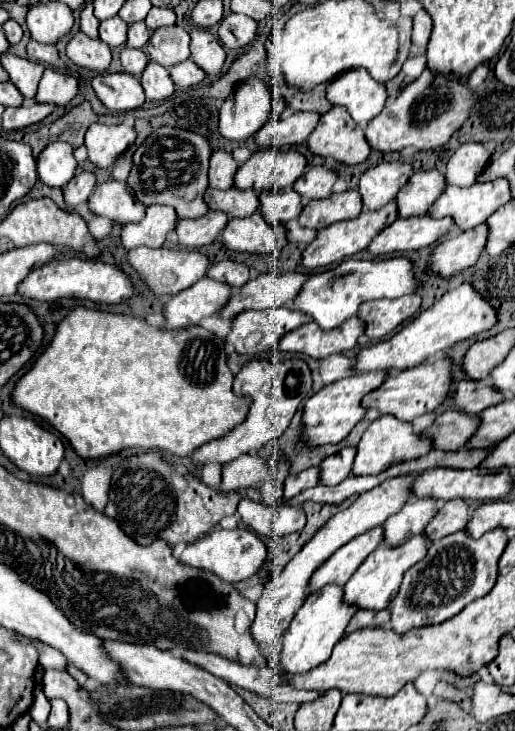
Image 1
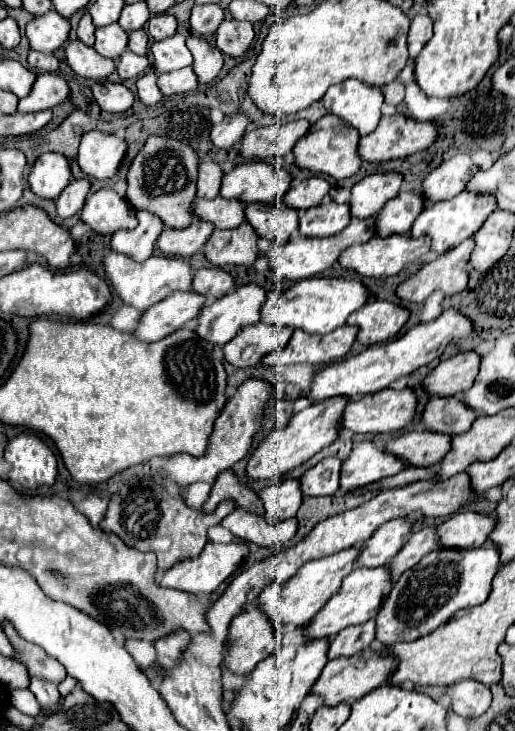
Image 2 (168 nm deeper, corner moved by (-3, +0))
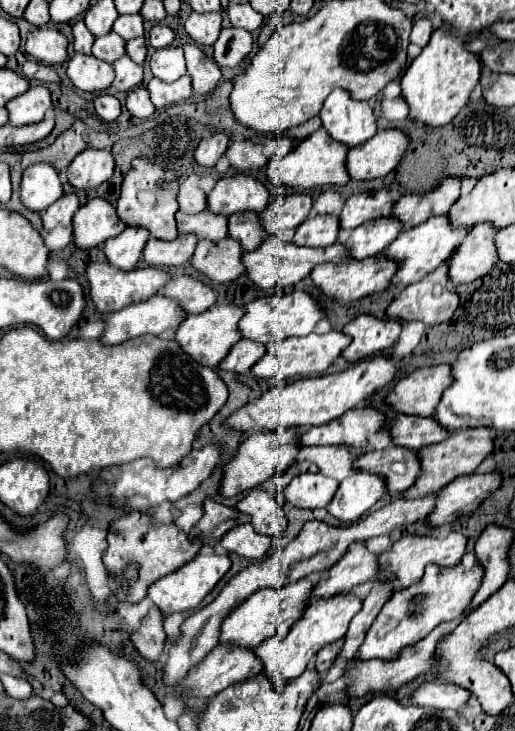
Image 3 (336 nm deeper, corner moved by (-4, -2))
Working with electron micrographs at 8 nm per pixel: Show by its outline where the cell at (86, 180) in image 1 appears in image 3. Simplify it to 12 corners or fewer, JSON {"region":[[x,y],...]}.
{"region":[[76,194],[58,198],[44,210],[46,230],[68,226],[78,210]]}

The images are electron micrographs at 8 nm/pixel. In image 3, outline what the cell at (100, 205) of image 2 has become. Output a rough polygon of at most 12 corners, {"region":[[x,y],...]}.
{"region":[[104,198],[74,214],[74,246],[90,250],[124,230]]}

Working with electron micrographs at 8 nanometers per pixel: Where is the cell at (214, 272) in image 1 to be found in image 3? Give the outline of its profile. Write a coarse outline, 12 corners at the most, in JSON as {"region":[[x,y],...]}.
{"region":[[190,276],[170,278],[156,294],[178,300],[188,316],[214,306],[214,290]]}

